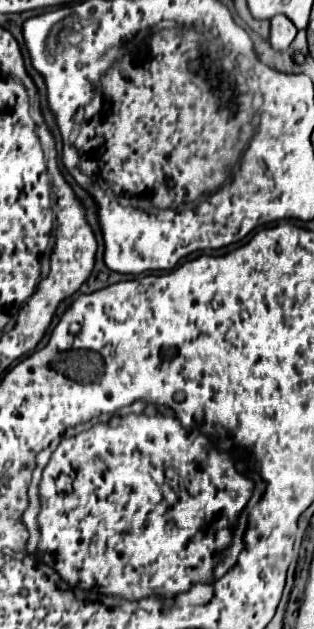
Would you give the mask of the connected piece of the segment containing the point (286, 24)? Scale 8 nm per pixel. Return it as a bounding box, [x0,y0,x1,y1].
[269,16,297,50]

